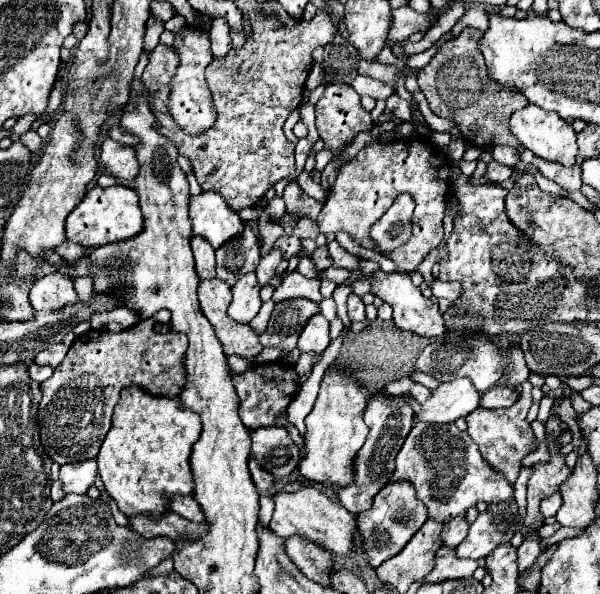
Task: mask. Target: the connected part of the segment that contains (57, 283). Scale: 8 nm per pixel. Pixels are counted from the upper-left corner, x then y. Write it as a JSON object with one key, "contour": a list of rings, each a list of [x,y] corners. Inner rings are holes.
{"contour":[[[65,274],[43,276],[33,282],[29,292],[29,302],[35,310],[63,308],[63,304],[73,304],[73,300],[79,298],[73,288],[73,280]]]}

